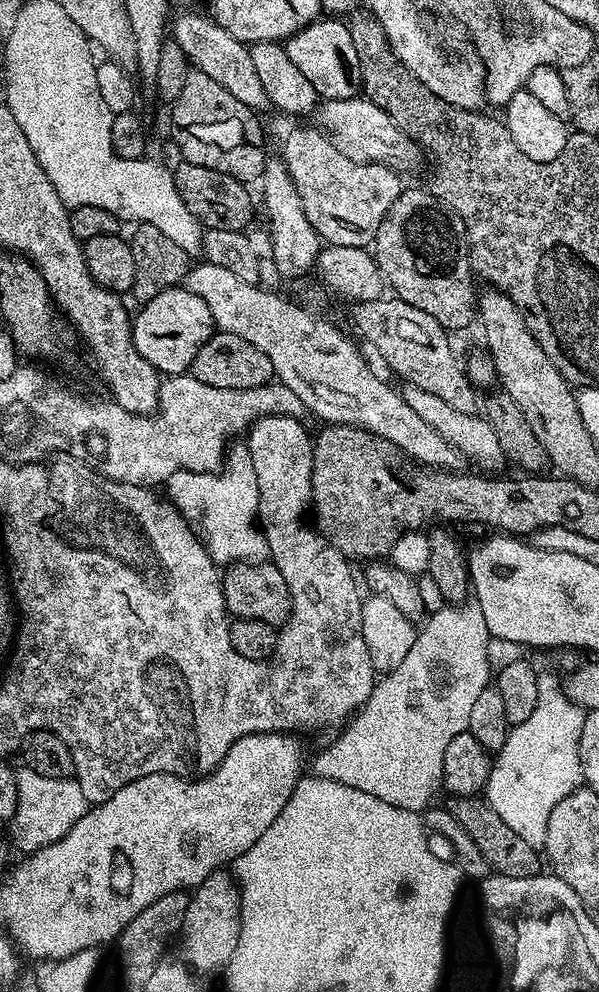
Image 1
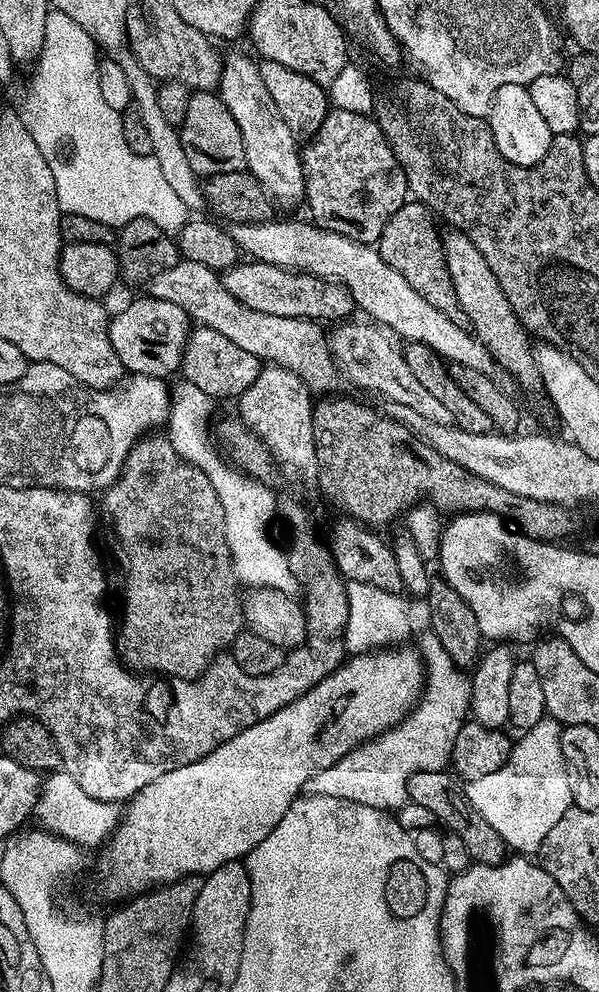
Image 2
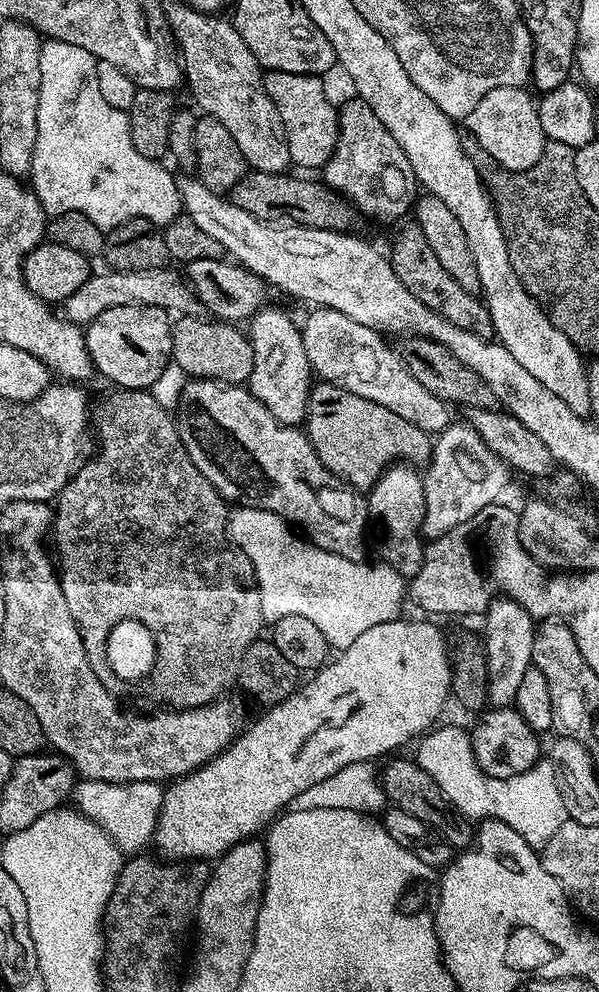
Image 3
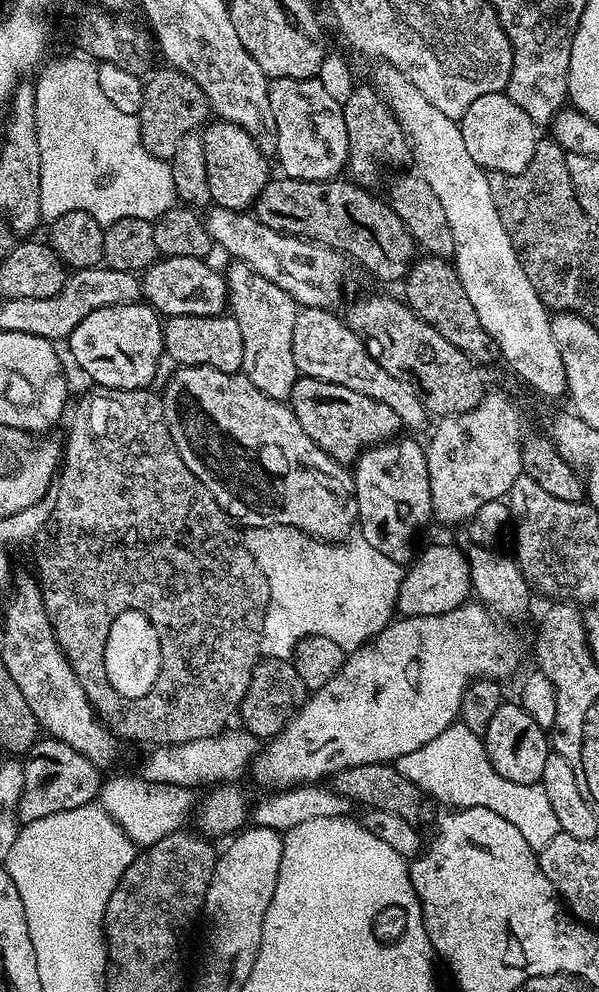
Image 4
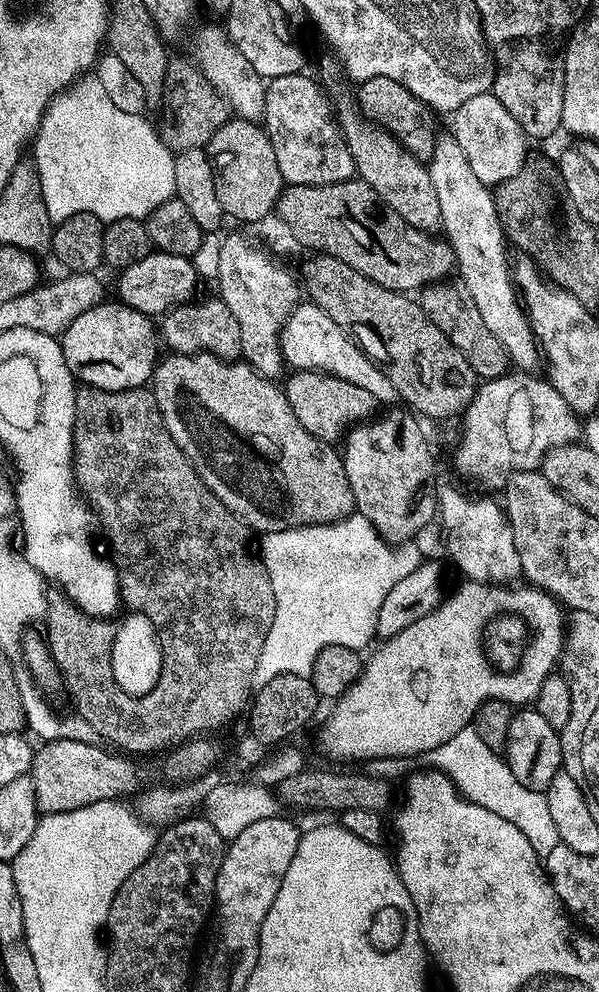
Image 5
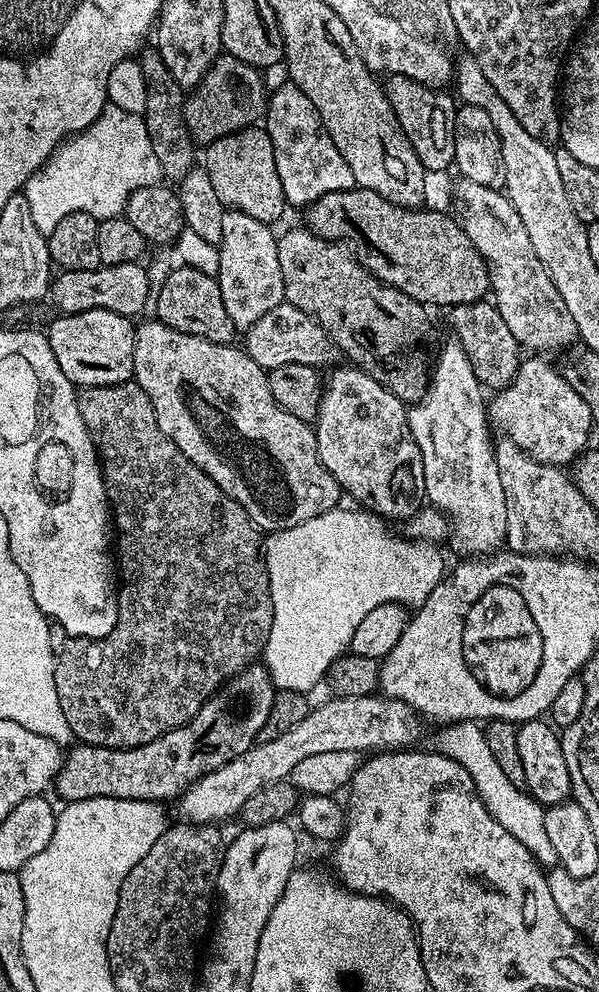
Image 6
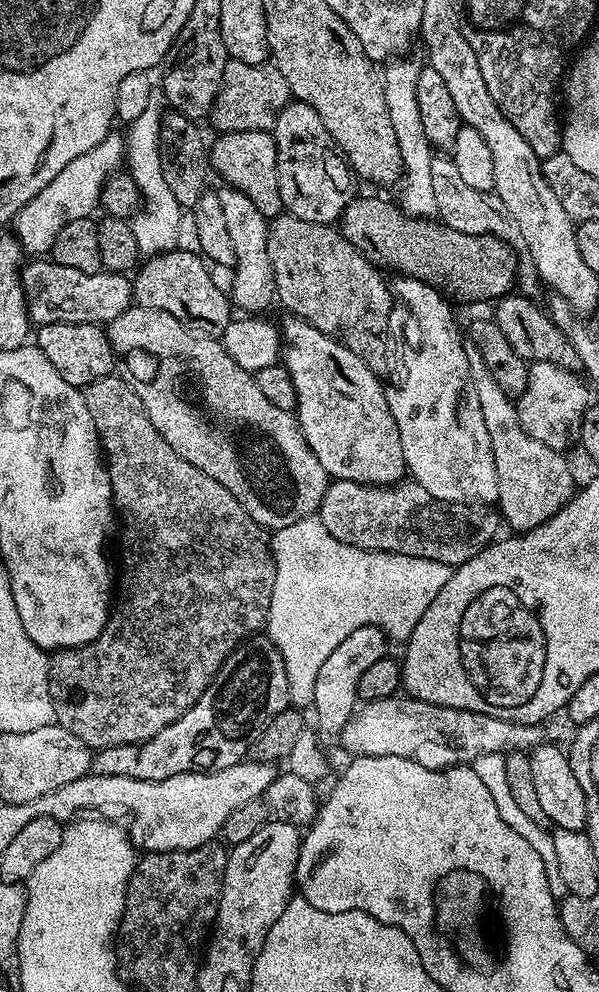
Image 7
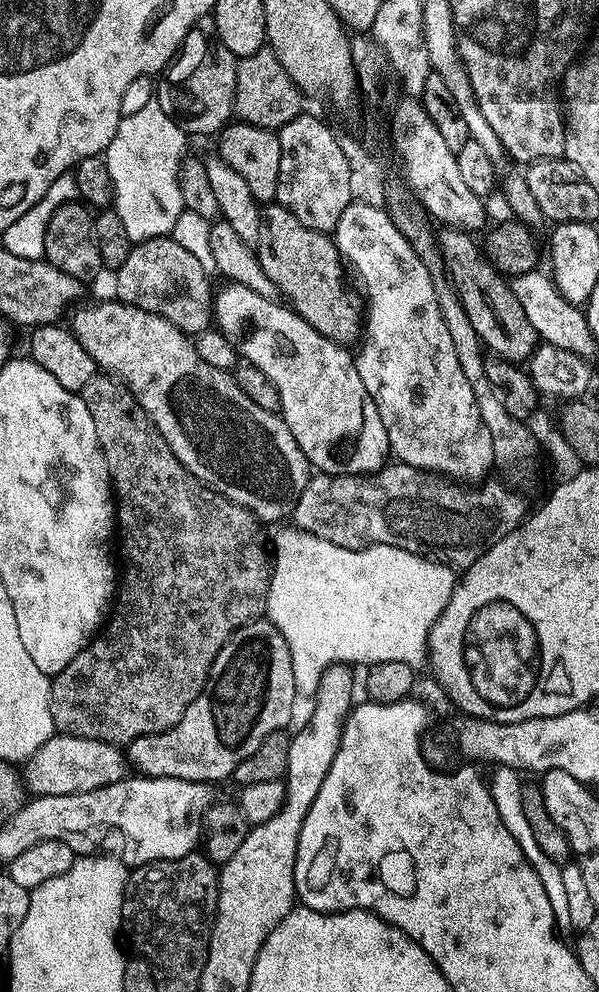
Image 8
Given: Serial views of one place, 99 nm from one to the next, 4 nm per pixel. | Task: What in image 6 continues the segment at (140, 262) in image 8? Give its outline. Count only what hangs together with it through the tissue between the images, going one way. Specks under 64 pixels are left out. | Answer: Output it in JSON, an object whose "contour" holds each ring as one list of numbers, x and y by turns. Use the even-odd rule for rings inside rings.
{"contour":[[185,266,173,267,169,277,155,293,154,304,155,300,155,315,162,323,174,330,204,336,210,342,219,344,232,344,235,336,238,336,234,322,230,322,230,314,226,314,226,305,222,303,220,282,215,276]]}

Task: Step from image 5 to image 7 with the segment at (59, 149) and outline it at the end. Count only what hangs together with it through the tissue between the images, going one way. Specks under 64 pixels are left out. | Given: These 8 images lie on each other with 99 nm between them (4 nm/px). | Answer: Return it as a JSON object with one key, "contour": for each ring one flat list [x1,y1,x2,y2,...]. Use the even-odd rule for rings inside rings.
{"contour":[[109,134,105,140,98,142,98,146,94,146,94,150,74,158,74,162,70,162,70,166,66,166,66,170,62,170,62,174,50,182,50,186,42,186,42,190,38,190,38,194,34,194,34,198,22,206,14,221,14,235,25,253,36,258,51,253,54,238,58,230,66,226,66,222,83,220,91,217,92,211,97,211,104,184,126,160,125,137,116,135]]}

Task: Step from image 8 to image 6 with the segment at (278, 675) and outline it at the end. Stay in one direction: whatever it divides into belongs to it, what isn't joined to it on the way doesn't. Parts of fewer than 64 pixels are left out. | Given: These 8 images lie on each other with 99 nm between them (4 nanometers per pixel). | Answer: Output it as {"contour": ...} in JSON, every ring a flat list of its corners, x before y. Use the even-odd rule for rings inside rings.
{"contour":[[253,662,248,667,236,673,228,683,223,684,218,692,215,692,209,700,204,703,202,710,198,710,198,714,194,714,194,718,188,724,183,724,177,728,171,728,166,734,162,734,158,738,154,738,154,742,146,742,141,748,103,748,102,746,94,746,93,744,77,743,76,748,69,747,67,749,64,765,58,770,54,781,54,792,61,796,61,801,73,804,74,802,82,802,86,798,126,798,127,800,150,800,153,802,169,802,175,801,183,796,184,791,190,787,196,780,200,780,206,774,210,774,214,770,222,767,227,760,236,760,242,754,246,754,246,750,250,750,257,743,262,726,266,726,266,718,270,718,270,706,274,706,274,698,277,694,277,687,272,683,270,674,263,663]]}

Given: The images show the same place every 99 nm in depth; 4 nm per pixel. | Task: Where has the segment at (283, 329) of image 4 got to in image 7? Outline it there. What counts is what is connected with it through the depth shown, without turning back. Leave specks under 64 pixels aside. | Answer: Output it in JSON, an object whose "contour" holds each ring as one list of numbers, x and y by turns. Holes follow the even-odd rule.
{"contour":[[220,186,215,189,219,204,226,217,226,231,230,234,230,242,234,242,234,254,236,263,232,276,232,288,230,287,230,300,237,309,245,308,248,314,260,314,263,308,268,308,276,300,276,283,274,282,274,266,270,266,270,254,268,253,269,217,263,216,242,194,242,190]]}

